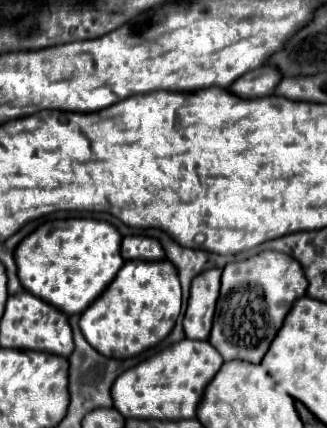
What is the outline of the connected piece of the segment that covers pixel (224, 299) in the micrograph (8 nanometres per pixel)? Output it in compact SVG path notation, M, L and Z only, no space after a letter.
M260 252L248 260L226 264L222 270L222 290L216 306L216 318L210 340L224 360L246 360L258 364L270 348L292 304L306 294L302 266L282 252Z

